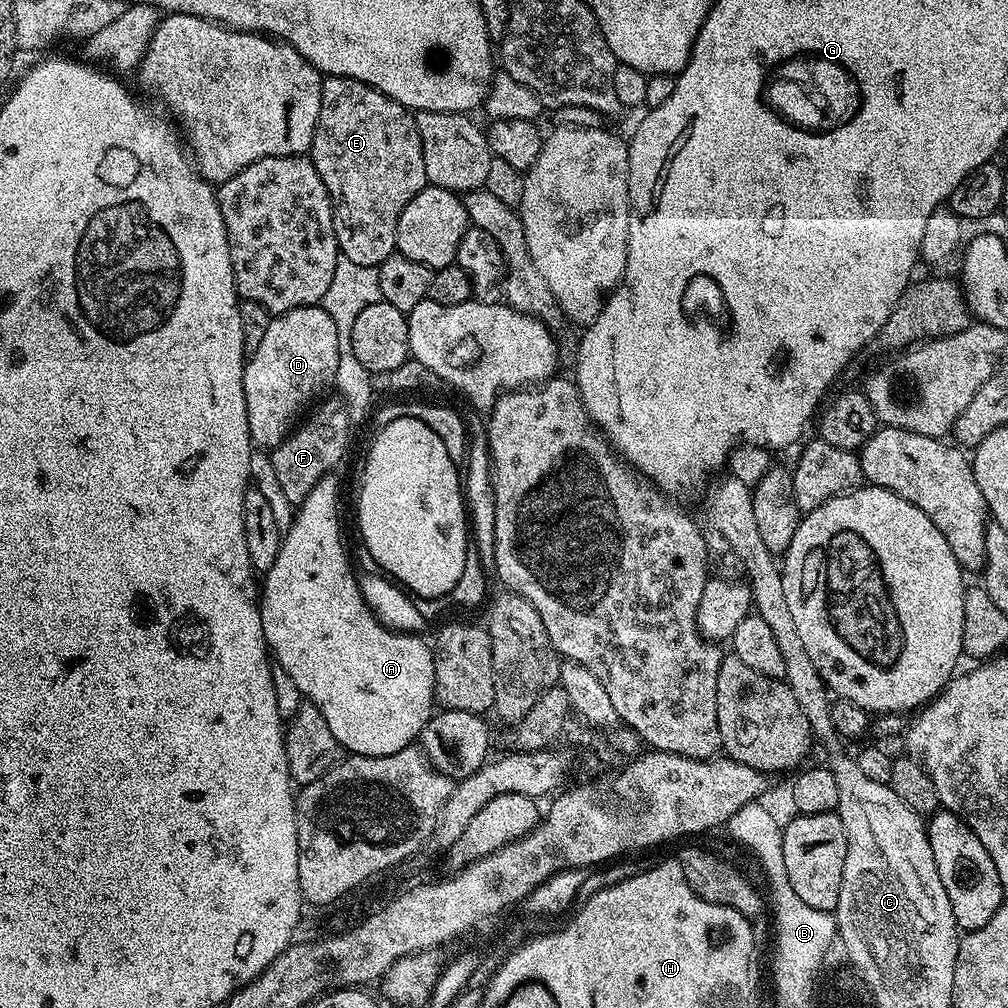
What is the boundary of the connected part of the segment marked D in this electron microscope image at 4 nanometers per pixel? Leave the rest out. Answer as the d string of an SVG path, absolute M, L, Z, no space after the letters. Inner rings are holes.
M323 306L291 308L289 312L281 312L269 319L262 343L259 344L258 350L250 353L244 365L246 418L252 443L257 449L271 450L278 447L288 437L288 433L297 427L301 417L317 403L316 396L323 397L323 392L335 385L339 357L338 330Z

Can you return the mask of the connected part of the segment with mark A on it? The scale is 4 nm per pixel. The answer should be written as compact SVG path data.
M329 474L317 482L314 490L306 494L306 498L296 508L296 516L288 532L283 533L278 550L278 558L274 558L274 566L270 566L268 572L262 576L262 595L260 596L260 617L262 618L262 630L264 640L268 643L271 655L275 663L286 674L290 674L295 682L301 697L307 703L318 706L322 710L322 718L326 718L326 726L330 726L334 738L338 738L341 749L345 753L357 756L385 756L394 754L403 748L413 747L417 743L422 729L428 725L434 715L434 701L436 699L436 683L434 682L434 662L432 661L432 648L424 645L419 635L397 634L393 629L380 623L375 612L364 601L364 594L360 591L360 581L357 573L352 572L352 564L348 561L348 552L344 549L344 540L340 537L340 500L336 495L340 492L340 484L335 475Z

